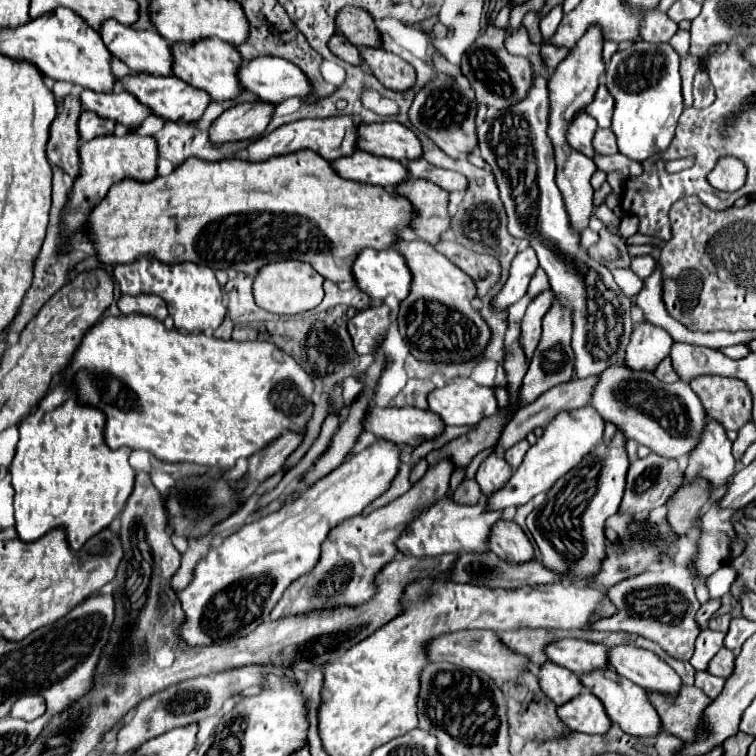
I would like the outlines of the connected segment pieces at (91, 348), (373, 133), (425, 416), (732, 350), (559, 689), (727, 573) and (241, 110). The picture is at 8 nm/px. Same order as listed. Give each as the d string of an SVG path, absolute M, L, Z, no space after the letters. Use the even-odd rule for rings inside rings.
M132 314L132 316L110 316L100 320L96 326L88 330L84 336L82 344L78 346L70 368L64 374L66 380L72 380L76 384L76 392L80 394L80 400L100 408L106 414L106 430L104 430L104 440L106 444L116 450L122 446L128 446L132 450L140 448L150 452L162 462L194 462L200 466L218 466L222 470L228 470L234 466L238 458L250 458L252 454L260 452L266 448L274 438L280 438L284 432L296 432L302 434L308 420L314 414L314 402L310 400L314 394L314 380L308 378L304 368L296 364L296 360L290 354L284 354L276 344L268 340L256 340L256 342L236 342L236 340L220 340L220 338L210 338L206 334L180 334L180 332L168 332L166 326L148 316Z
M396 120L380 124L360 124L360 150L366 150L376 156L386 156L408 164L422 156L422 144L418 136L404 124Z
M372 406L366 414L364 420L364 430L374 432L376 438L384 438L384 440L392 440L400 446L412 446L418 448L424 440L432 440L436 436L440 436L444 432L444 422L440 422L440 418L436 418L436 414L432 414L430 410L420 410L420 408L378 408Z
M749 341L743 342L743 344L728 346L728 348L718 348L718 352L724 352L726 356L733 360L739 360L746 357L750 353L748 347Z
M546 662L540 668L540 688L556 706L570 702L572 698L576 698L576 694L580 694L584 690L580 686L580 678L576 674L568 672L562 666L556 666L552 662Z
M722 566L714 574L710 574L706 578L706 588L710 592L710 598L722 598L730 590L732 580L734 580L734 572L728 566Z
M254 102L254 104L236 104L224 114L220 114L210 126L212 144L220 146L226 142L242 142L260 136L274 112L272 104Z

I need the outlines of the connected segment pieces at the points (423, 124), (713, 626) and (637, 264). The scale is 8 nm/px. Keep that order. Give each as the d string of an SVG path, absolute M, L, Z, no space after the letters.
M436 74L436 82L428 82L418 90L410 106L410 122L414 128L430 136L448 156L456 158L458 154L468 154L476 146L476 98L472 88L458 88L454 78L446 74Z
M722 614L722 616L714 616L710 622L708 622L708 628L710 630L720 630L720 632L728 632L728 622L730 622L730 614Z
M652 254L634 256L634 258L632 258L632 270L644 280L644 278L648 278L648 276L656 270L656 258L654 258Z

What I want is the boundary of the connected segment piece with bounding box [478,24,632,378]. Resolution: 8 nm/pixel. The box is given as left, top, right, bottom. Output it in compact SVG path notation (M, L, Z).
M520 24L504 40L504 46L510 50L510 54L526 56L532 62L532 90L528 90L524 100L512 104L508 110L500 110L498 116L488 120L484 126L478 126L478 146L482 150L482 158L490 164L496 176L500 200L508 214L508 232L514 238L516 232L520 232L520 238L530 242L538 254L540 268L544 268L550 278L552 292L562 300L562 304L572 308L572 348L576 356L574 378L586 378L624 360L624 350L632 334L632 322L628 320L628 310L632 304L630 298L624 296L616 286L610 270L582 250L578 234L570 228L562 194L554 180L554 146L546 134L550 94L540 44L534 44L526 26Z

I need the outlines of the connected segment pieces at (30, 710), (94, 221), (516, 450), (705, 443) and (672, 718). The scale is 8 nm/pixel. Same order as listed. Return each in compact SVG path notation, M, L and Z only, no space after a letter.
M26 694L24 698L18 698L16 704L10 710L12 718L22 718L22 720L34 720L40 714L44 714L46 704L40 694Z
M304 150L304 152L292 152L292 154L282 154L282 156L274 156L268 158L264 162L250 162L250 160L240 160L240 158L228 158L228 160L220 160L220 162L206 162L206 160L198 160L198 158L188 158L186 162L182 162L172 174L168 176L156 176L152 182L136 182L136 180L122 180L118 184L114 184L110 188L110 192L106 194L106 198L92 210L88 224L86 224L86 234L90 236L92 242L96 242L98 248L98 258L104 264L128 264L134 262L140 256L152 256L160 262L168 262L168 264L176 264L176 262L194 262L194 264L204 264L204 266L214 266L214 268L232 268L238 272L244 272L248 276L256 276L266 264L270 262L280 262L280 260L300 260L300 262L308 262L312 264L324 278L340 284L340 282L350 282L354 284L352 278L352 262L356 260L356 254L360 254L360 250L364 248L376 248L376 250L390 250L396 248L400 238L400 232L410 228L412 218L416 216L416 208L412 206L412 202L408 202L408 198L400 196L400 194L390 194L388 190L384 190L382 186L370 186L370 184L360 184L354 180L346 180L340 178L340 174L336 174L330 166L328 160L320 158L314 150Z
M522 440L522 442L514 444L508 452L504 452L504 460L506 460L514 470L516 470L516 466L520 466L520 462L522 462L524 454L528 452L528 448L530 448L530 444L528 444L526 440Z
M706 416L704 434L700 434L700 442L696 444L696 450L688 456L688 468L685 476L704 476L712 482L714 488L726 484L734 474L734 456L732 456L732 442L726 436L726 428L712 420L712 416Z
M682 686L680 696L662 696L648 694L652 706L658 710L662 720L662 728L684 742L696 742L698 732L702 728L702 714L712 704L712 700L696 686Z

